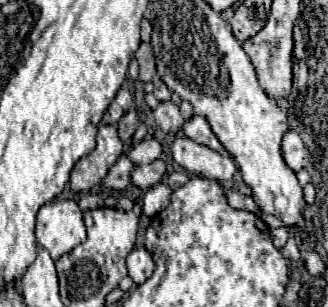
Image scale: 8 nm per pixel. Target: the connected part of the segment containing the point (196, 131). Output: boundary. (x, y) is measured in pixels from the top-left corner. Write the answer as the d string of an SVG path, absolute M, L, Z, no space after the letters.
M193 116L191 120L187 120L185 122L185 126L183 126L183 134L187 136L187 138L191 138L193 142L197 142L197 144L203 144L203 146L209 146L211 150L217 150L219 154L223 154L223 156L229 156L229 152L223 148L223 144L217 140L217 136L211 132L211 126L209 126L209 122L203 118L203 116Z

